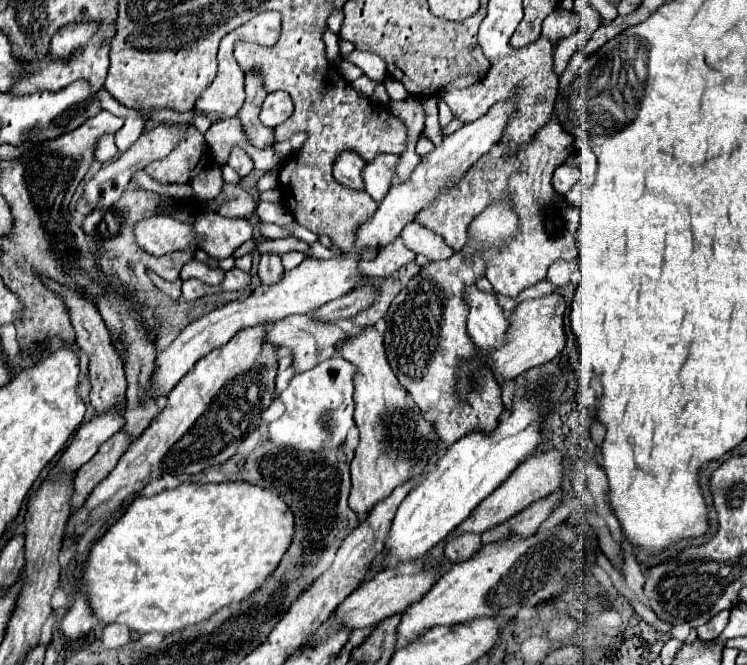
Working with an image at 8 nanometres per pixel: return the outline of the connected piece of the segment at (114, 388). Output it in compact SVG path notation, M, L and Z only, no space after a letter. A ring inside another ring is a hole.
M47 283L47 287L51 287L55 293L59 293L65 299L65 305L69 307L69 315L71 315L71 323L75 327L77 333L77 345L79 349L89 357L89 377L91 377L91 405L95 407L95 413L103 413L107 409L111 409L115 403L125 399L125 389L127 389L127 381L125 381L125 373L123 373L123 361L111 341L109 329L105 327L99 311L95 305L87 303L85 299L81 299L79 295L75 295L73 291L65 289L63 285L57 283Z

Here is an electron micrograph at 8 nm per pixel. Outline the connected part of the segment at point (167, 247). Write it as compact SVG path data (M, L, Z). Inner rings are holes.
M209 211L195 215L191 223L179 223L171 215L155 215L135 225L135 241L141 249L151 255L163 255L195 245L197 249L207 251L207 255L213 259L227 259L241 243L253 237L253 229L255 227L249 219L229 219Z

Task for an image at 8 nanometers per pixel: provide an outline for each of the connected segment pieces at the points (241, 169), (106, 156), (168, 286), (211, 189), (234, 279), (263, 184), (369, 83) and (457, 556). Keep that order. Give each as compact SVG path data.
M235 147L233 151L231 151L231 157L229 157L229 163L227 163L229 167L233 167L241 177L245 177L245 175L249 175L251 171L253 171L253 161L251 161L251 157L243 151L243 149L239 149L239 147Z
M103 135L97 143L95 159L105 163L105 161L111 161L115 155L117 155L117 147L115 147L115 141L113 141L113 135Z
M151 277L153 279L153 283L163 291L163 293L167 293L171 299L179 299L181 297L181 279L177 279L177 281L173 281L173 283L169 283L169 281L165 281L165 279L159 279L159 277Z
M213 165L205 171L201 171L193 181L191 181L191 187L195 191L195 195L201 199L201 201L209 201L209 199L215 199L221 191L223 191L223 177L221 177L221 167L219 165Z
M233 269L233 271L227 271L223 283L221 283L219 287L213 287L213 289L219 289L219 291L233 291L233 289L247 289L249 285L251 285L251 275L245 273L245 271Z
M268 171L259 179L257 184L257 192L260 194L264 191L274 189L278 185L278 171Z
M363 75L359 79L351 83L351 85L360 94L370 97L377 83L368 78L366 75Z
M463 533L463 535L451 535L451 539L445 543L445 559L451 563L469 559L477 549L481 547L481 535L477 533Z

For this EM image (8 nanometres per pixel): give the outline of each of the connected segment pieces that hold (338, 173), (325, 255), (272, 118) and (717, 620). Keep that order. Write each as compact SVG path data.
M345 151L335 161L333 177L343 187L349 187L353 191L365 191L365 183L361 179L363 169L365 169L365 161L361 157L357 157L353 151Z
M317 242L310 245L309 251L305 253L306 257L315 259L330 259L335 256L334 252Z
M275 91L269 93L259 109L259 121L267 127L277 127L283 121L287 121L293 113L293 101L287 93L283 91Z
M721 611L721 613L717 613L709 623L697 627L697 635L699 635L699 639L701 639L701 641L713 641L713 639L725 629L727 621L729 621L729 611Z

